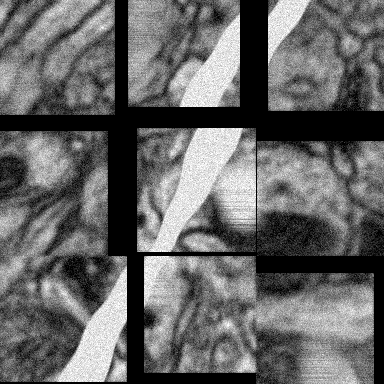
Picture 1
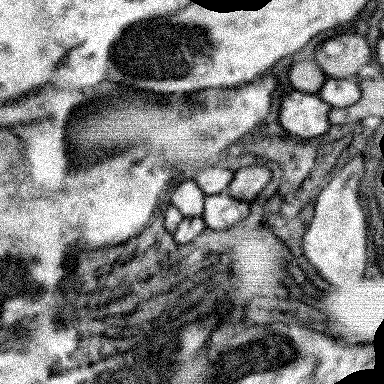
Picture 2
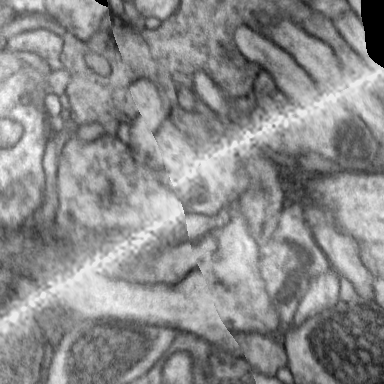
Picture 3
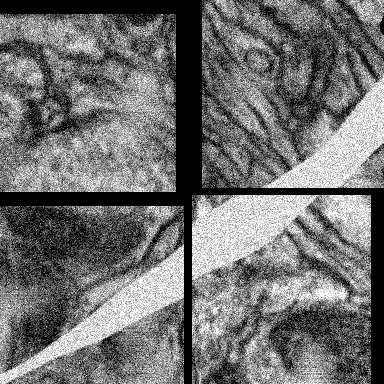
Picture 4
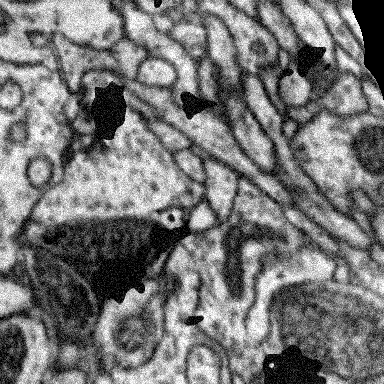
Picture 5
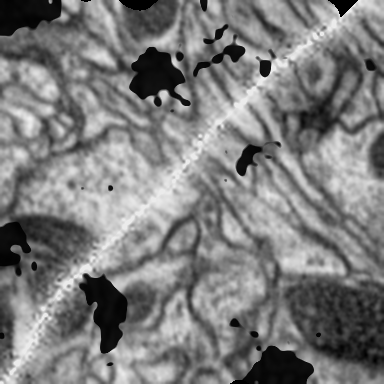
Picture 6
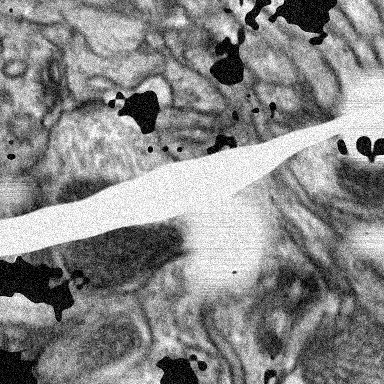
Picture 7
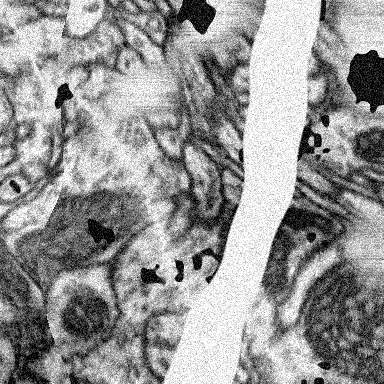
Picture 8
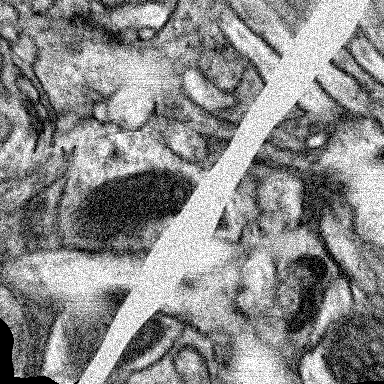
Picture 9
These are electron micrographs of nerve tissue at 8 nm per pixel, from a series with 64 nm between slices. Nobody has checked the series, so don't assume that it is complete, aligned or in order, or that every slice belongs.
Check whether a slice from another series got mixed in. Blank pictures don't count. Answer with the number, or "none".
2

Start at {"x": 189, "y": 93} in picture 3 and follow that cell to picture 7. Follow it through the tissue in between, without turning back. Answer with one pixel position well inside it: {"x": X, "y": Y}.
{"x": 172, "y": 40}

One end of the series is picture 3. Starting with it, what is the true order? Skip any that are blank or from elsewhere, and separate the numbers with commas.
3, 9, 1, 7, 8, 5, 4, 6

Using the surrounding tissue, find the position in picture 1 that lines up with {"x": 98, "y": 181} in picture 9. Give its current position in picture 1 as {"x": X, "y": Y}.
{"x": 302, "y": 212}

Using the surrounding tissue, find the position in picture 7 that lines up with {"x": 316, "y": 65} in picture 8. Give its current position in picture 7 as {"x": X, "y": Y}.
{"x": 292, "y": 74}

